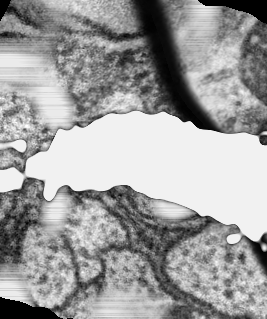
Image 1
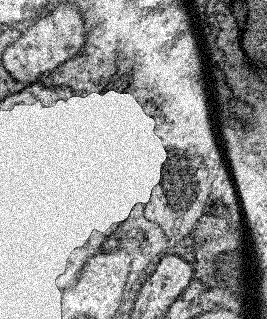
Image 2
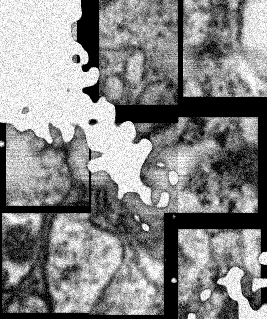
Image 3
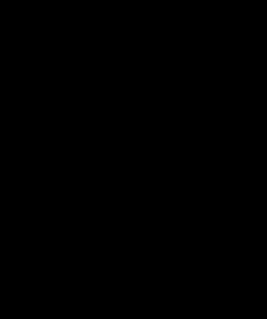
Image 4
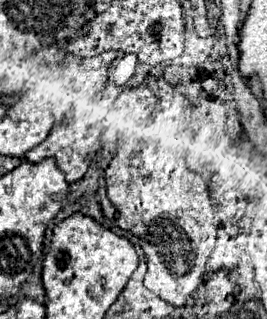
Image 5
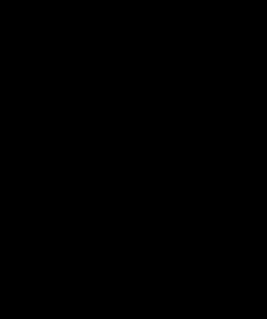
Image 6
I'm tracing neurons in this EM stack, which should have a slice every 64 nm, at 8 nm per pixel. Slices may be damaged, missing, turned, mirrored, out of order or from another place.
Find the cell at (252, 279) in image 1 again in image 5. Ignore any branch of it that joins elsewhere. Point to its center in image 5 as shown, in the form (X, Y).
(85, 271)

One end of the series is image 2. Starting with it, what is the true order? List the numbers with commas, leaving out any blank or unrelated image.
2, 5, 3, 1

